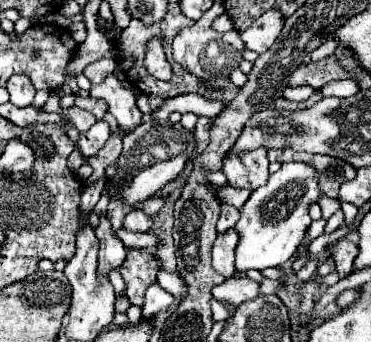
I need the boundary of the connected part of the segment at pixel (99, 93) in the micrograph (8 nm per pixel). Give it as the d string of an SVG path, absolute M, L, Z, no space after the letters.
M110 74L100 86L92 86L90 96L104 98L108 102L108 108L116 116L124 134L134 132L142 124L142 112L136 106L134 92L122 88L120 80L114 74Z

